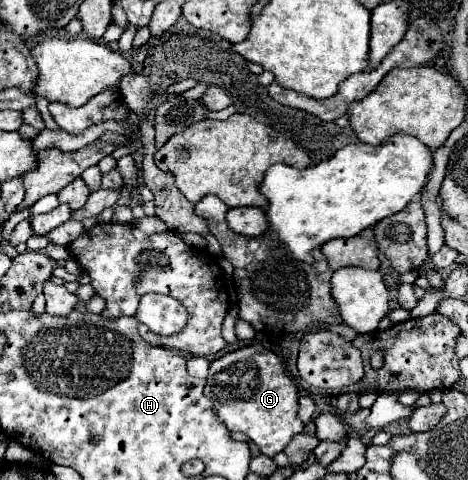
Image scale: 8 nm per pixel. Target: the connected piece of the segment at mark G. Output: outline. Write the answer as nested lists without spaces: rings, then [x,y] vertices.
[[[244,344],[210,362],[210,378],[206,386],[208,398],[214,402],[216,414],[230,432],[244,432],[264,456],[274,456],[302,432],[298,418],[298,388],[284,368],[282,360],[258,344]]]

